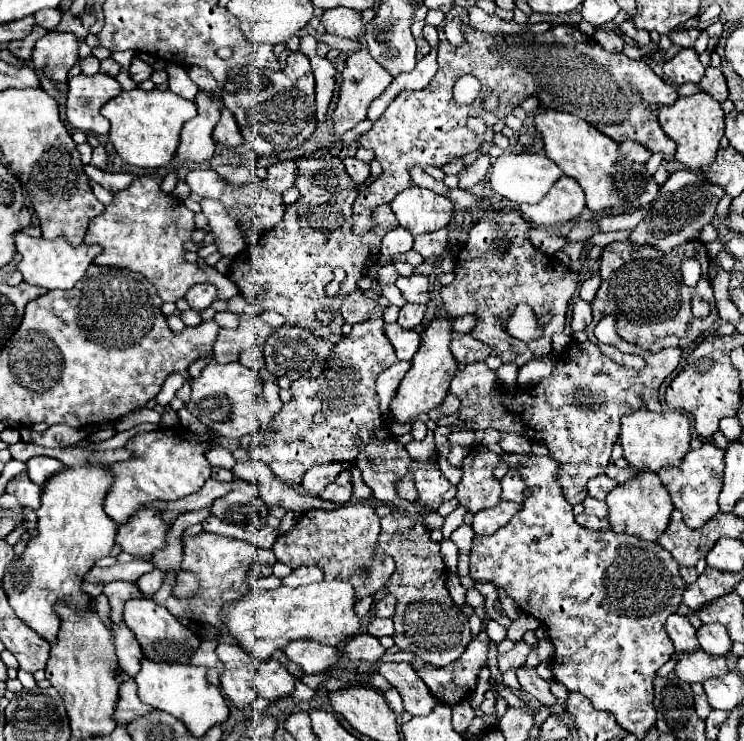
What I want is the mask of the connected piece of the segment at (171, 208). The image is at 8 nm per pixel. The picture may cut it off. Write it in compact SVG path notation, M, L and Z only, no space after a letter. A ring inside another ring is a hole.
M146 173L136 177L132 185L124 191L114 193L114 203L106 207L104 215L92 219L84 243L100 245L102 253L94 259L96 265L130 269L142 273L154 287L162 301L178 301L196 283L210 283L218 289L218 299L232 299L238 295L238 287L220 275L214 267L198 267L186 261L184 243L190 241L194 231L194 213L172 195L160 191L162 177L156 173Z

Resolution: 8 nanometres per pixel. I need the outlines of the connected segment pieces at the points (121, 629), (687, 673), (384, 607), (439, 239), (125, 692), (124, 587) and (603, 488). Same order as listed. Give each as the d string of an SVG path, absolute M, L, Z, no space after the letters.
M124 621L112 623L110 631L112 631L112 637L114 637L118 665L128 677L134 679L136 673L140 671L140 659L142 659L140 643L134 639L134 633L126 627Z
M694 651L692 655L678 655L676 675L686 683L702 683L712 677L724 677L728 665L724 657L708 655L706 651Z
M386 595L382 601L376 603L376 617L392 617L394 615L394 603L396 599L392 595Z
M448 229L432 231L428 235L420 235L414 239L414 249L424 257L424 259L436 259L440 257L448 247Z
M132 679L124 681L120 685L120 691L118 691L118 703L116 703L116 709L112 713L112 719L116 723L126 725L126 723L130 723L130 721L134 721L134 719L150 713L150 711L152 709L138 699L138 695L136 695L136 683Z
M112 581L104 587L104 595L108 597L110 605L112 605L112 621L120 621L122 619L122 611L124 611L124 603L128 599L140 599L144 597L144 593L138 589L136 583L128 583L128 581Z
M604 473L604 475L598 475L598 477L594 477L594 479L588 481L588 495L604 501L606 495L608 495L616 485L618 485L618 483L616 483L614 479L610 479L606 473Z

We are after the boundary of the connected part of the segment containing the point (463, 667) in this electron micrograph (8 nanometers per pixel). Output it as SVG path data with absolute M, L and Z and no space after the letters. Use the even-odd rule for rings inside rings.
M480 631L476 639L468 645L468 649L462 653L460 659L446 667L432 667L428 663L416 663L414 669L418 677L426 683L430 693L448 705L458 703L460 699L466 699L476 689L476 675L480 673L482 665L488 661L488 635Z

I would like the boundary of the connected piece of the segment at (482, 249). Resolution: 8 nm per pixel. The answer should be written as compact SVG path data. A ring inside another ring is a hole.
M494 213L480 219L472 225L468 233L468 243L460 249L458 261L454 267L454 281L442 287L442 301L450 317L474 315L478 317L474 331L470 333L478 341L484 341L492 347L492 353L498 355L504 363L516 363L518 367L526 365L532 357L544 357L552 351L552 335L564 331L568 303L580 283L580 275L568 267L558 267L558 261L540 249L536 249L524 235L532 225L518 213ZM494 247L508 247L506 255L496 255ZM518 303L528 303L542 317L556 319L560 317L560 327L544 327L544 337L536 343L522 343L510 337L504 329L504 321L514 313Z

